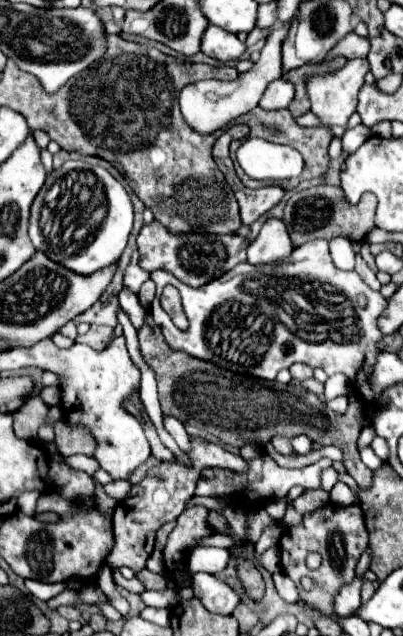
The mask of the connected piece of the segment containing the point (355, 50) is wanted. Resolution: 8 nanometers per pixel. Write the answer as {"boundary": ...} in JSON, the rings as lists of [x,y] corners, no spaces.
{"boundary":[[[351,32],[345,38],[341,38],[337,42],[337,46],[331,48],[325,62],[331,62],[337,56],[343,56],[347,60],[351,60],[351,58],[367,58],[367,54],[369,54],[369,40],[357,36],[355,32]]]}

